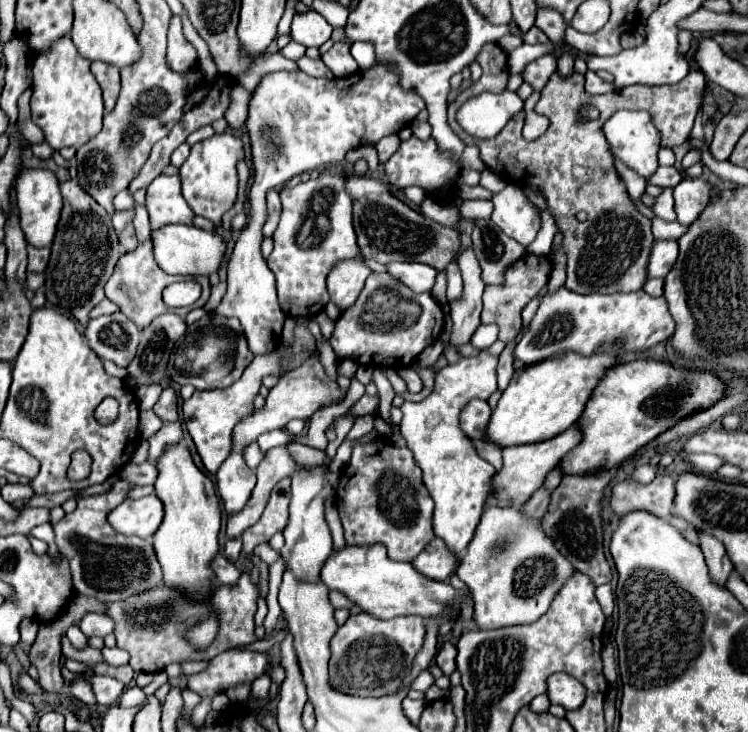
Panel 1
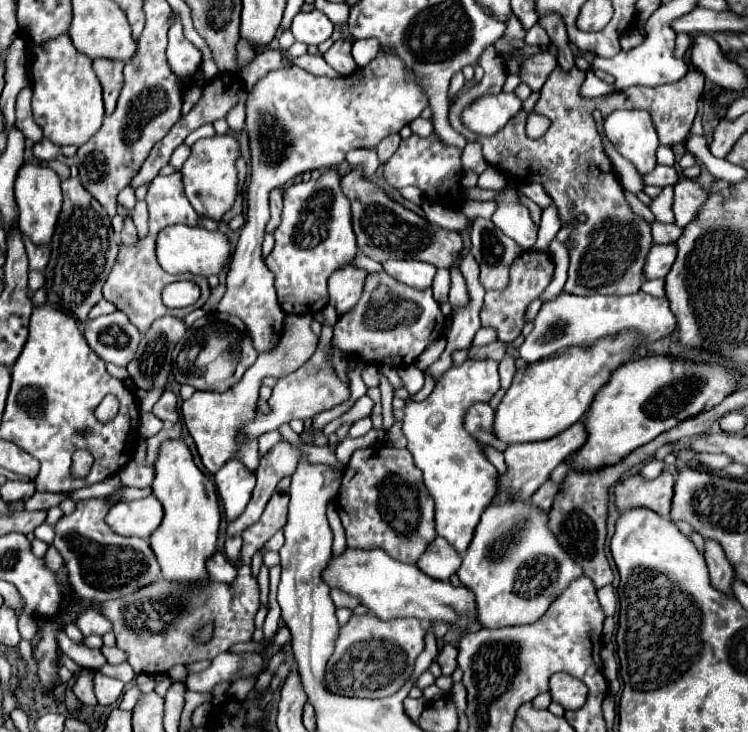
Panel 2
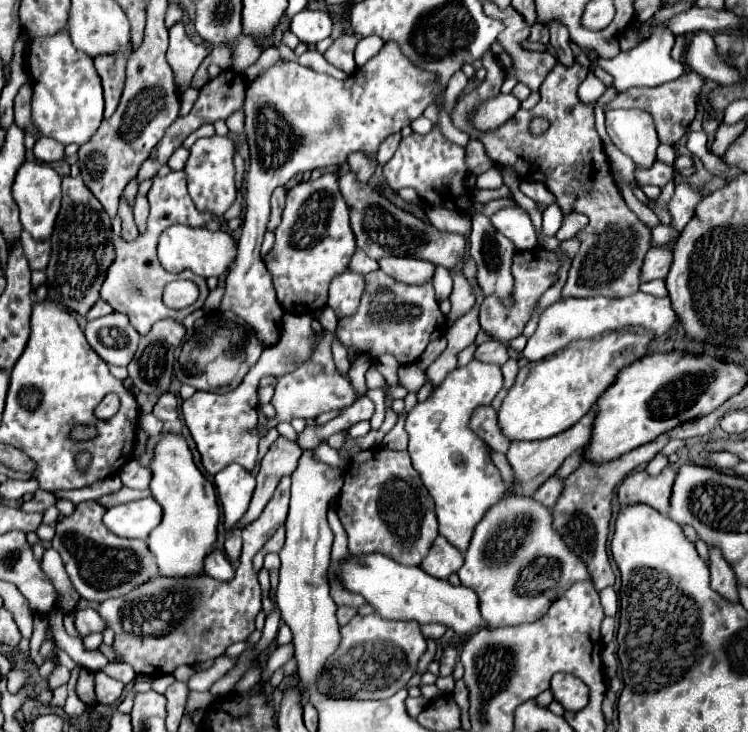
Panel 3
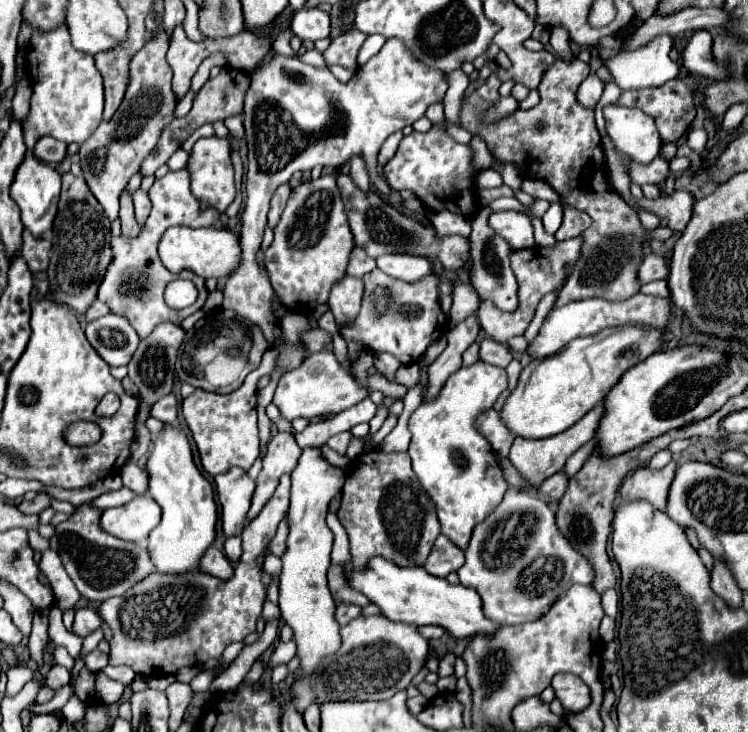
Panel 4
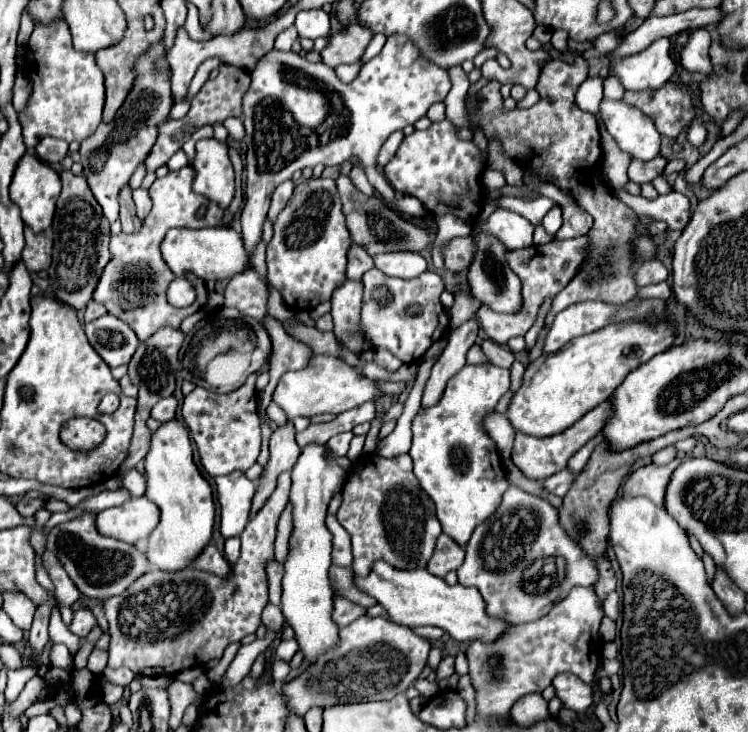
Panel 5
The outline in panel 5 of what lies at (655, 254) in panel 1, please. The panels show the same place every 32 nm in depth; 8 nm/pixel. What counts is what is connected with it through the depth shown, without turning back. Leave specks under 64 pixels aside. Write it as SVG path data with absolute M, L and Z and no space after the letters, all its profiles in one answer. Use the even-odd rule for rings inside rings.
M652 258L652 260L646 260L638 270L636 270L636 282L638 282L638 288L646 286L646 284L654 284L654 282L662 282L662 280L668 280L668 270L666 266L660 262L660 258Z

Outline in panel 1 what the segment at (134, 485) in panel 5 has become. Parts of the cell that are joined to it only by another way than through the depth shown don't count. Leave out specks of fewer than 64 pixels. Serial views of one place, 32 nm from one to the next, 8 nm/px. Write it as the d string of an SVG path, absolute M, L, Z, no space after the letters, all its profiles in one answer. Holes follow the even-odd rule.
M144 462L144 464L126 464L124 470L120 470L122 478L132 480L132 484L136 486L144 486L144 484L154 484L156 476L158 476L158 466L154 462Z

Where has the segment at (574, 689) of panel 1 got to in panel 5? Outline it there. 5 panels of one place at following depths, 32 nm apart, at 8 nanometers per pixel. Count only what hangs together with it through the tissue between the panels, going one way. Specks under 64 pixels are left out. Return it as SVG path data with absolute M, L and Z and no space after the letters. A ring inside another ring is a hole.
M558 674L552 686L556 688L556 696L568 710L582 714L592 704L592 688L574 674Z

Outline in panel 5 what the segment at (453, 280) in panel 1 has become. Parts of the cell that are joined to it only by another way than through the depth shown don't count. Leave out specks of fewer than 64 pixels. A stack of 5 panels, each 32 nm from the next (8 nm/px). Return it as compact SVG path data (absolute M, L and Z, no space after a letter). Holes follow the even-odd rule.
M468 288L454 294L454 304L450 308L450 328L458 328L464 320L472 318L480 308L480 302L472 296Z

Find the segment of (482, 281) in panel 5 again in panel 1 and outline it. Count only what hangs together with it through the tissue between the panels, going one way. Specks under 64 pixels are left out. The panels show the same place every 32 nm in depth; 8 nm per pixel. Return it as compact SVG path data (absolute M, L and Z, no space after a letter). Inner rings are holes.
M476 220L472 244L486 284L500 284L508 266L526 254L526 248L506 236L496 224L492 224L492 220Z

